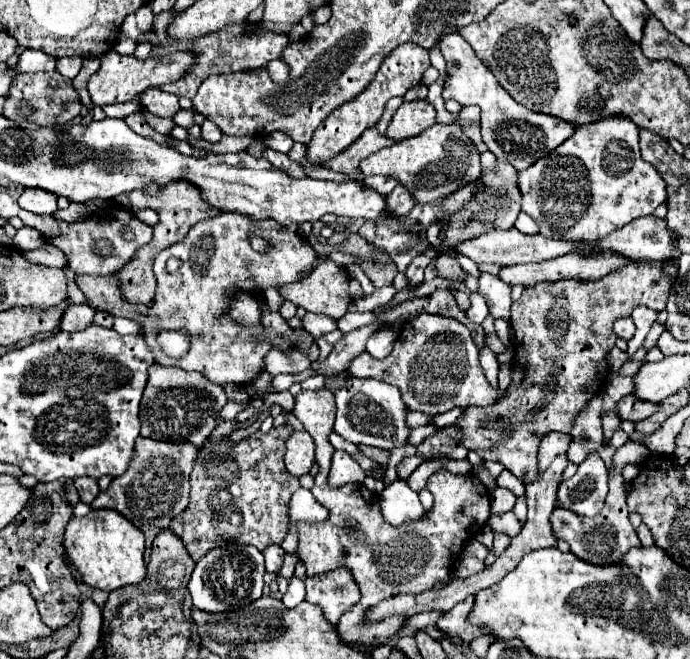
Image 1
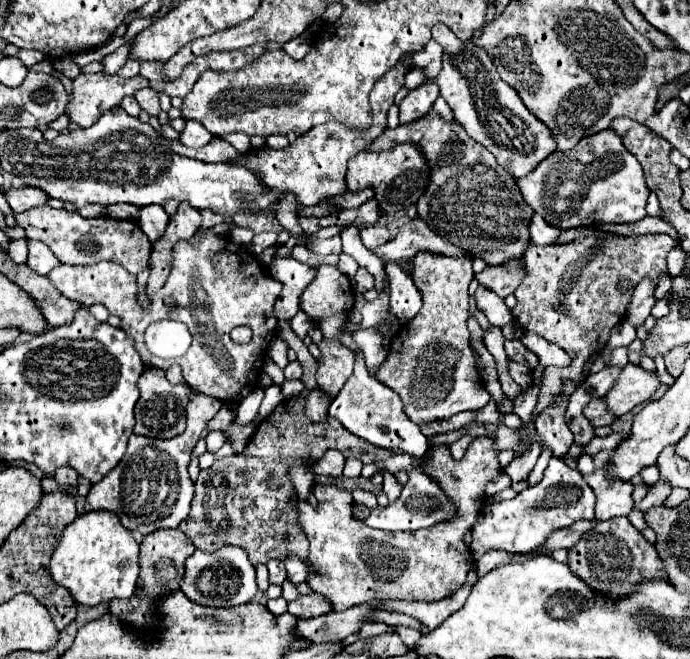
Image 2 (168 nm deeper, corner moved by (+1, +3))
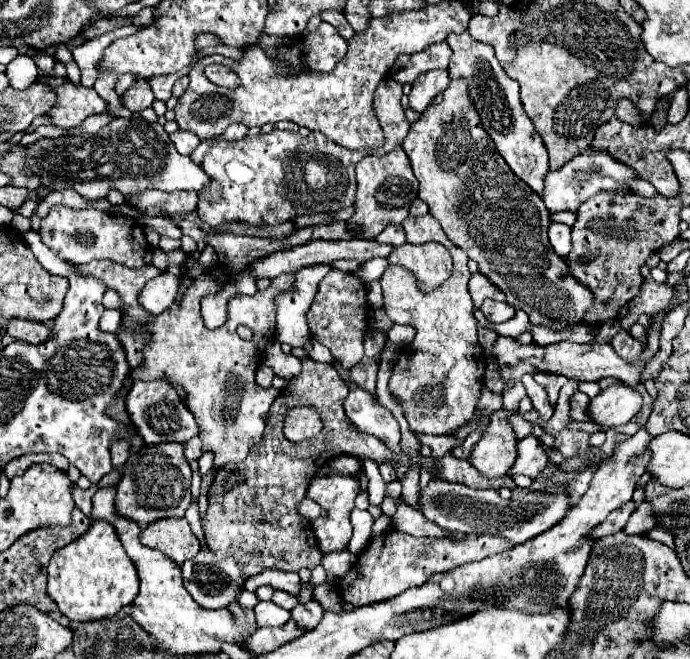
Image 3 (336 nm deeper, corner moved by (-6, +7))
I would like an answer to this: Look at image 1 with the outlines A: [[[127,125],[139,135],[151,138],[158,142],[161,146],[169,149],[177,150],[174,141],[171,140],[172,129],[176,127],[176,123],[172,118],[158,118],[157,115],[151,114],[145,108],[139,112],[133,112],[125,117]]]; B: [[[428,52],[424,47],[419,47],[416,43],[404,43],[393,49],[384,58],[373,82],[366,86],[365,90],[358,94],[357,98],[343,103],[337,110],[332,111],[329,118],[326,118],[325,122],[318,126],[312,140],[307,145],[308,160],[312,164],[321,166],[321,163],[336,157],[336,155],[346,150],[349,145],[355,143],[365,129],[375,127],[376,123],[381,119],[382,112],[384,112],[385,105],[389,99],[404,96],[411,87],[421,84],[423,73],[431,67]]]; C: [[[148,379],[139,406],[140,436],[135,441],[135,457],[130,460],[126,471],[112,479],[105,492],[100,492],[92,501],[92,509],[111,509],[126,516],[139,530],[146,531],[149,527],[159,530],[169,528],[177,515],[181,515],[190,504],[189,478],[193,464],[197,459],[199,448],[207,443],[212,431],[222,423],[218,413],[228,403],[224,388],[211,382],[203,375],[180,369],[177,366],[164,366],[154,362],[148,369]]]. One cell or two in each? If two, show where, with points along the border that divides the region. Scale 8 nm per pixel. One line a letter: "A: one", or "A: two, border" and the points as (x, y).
A: two, border (142, 111), (143, 118), (154, 129), (169, 137)
B: one
C: two, border (140, 436), (154, 438), (157, 441), (192, 442), (198, 448)

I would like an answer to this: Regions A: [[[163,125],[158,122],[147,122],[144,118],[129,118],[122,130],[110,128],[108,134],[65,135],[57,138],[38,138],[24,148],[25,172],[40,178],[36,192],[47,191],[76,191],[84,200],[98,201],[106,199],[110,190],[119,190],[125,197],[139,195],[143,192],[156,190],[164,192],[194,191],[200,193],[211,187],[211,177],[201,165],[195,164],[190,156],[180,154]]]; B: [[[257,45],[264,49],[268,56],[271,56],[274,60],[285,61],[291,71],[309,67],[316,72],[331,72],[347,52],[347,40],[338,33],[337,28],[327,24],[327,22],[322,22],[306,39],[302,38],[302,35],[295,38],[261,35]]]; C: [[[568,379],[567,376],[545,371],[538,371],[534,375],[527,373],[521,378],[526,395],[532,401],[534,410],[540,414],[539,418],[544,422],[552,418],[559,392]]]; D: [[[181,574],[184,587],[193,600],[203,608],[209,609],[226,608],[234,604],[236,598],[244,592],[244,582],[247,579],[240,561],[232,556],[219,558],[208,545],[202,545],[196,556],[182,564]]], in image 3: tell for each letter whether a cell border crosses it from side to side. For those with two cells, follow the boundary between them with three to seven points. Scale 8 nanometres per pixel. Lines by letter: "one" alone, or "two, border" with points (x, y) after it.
A: one
B: one
C: two, border (533, 375), (532, 377), (547, 393), (548, 402), (553, 407)
D: one

